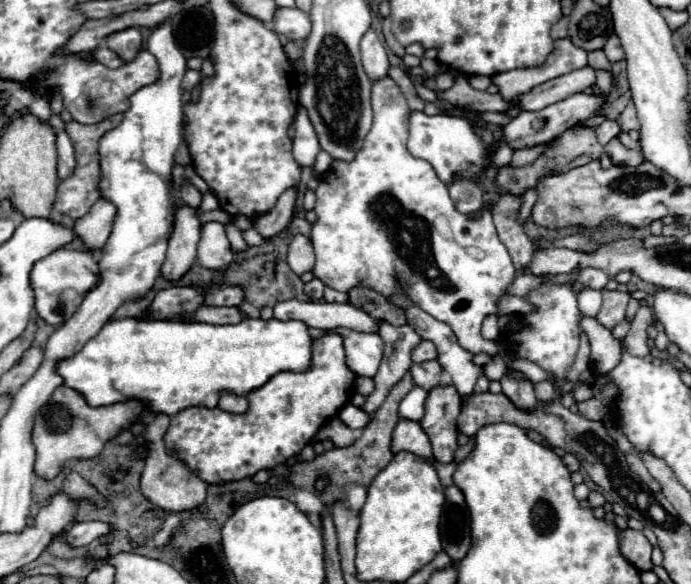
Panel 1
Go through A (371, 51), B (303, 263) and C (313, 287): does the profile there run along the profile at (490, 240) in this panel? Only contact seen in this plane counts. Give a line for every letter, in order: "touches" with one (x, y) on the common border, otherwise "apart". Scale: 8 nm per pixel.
A: touches (380, 79)
B: touches (313, 252)
C: touches (320, 280)

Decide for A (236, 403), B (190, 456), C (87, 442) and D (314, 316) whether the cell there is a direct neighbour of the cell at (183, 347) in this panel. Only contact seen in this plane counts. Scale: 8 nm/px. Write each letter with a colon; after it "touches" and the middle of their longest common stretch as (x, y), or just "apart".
A: touches (229, 392)
B: touches (286, 370)
C: touches (110, 403)
D: touches (292, 319)

